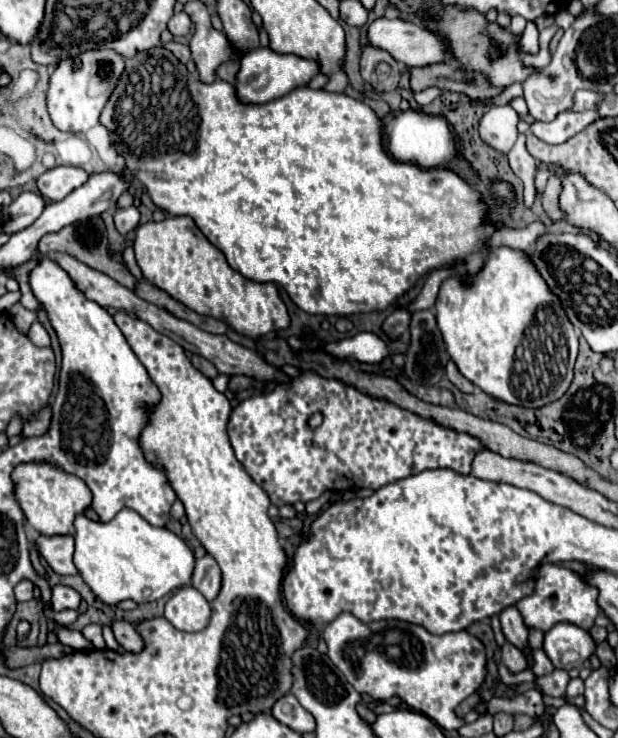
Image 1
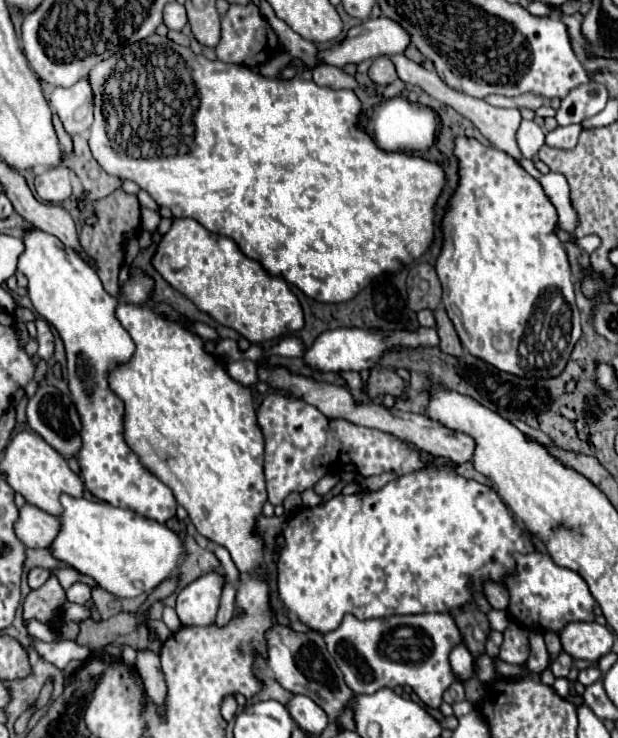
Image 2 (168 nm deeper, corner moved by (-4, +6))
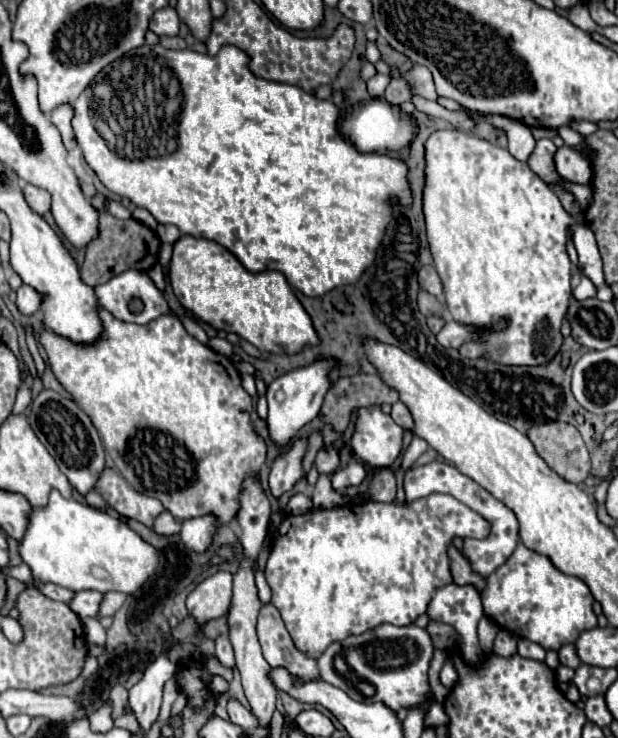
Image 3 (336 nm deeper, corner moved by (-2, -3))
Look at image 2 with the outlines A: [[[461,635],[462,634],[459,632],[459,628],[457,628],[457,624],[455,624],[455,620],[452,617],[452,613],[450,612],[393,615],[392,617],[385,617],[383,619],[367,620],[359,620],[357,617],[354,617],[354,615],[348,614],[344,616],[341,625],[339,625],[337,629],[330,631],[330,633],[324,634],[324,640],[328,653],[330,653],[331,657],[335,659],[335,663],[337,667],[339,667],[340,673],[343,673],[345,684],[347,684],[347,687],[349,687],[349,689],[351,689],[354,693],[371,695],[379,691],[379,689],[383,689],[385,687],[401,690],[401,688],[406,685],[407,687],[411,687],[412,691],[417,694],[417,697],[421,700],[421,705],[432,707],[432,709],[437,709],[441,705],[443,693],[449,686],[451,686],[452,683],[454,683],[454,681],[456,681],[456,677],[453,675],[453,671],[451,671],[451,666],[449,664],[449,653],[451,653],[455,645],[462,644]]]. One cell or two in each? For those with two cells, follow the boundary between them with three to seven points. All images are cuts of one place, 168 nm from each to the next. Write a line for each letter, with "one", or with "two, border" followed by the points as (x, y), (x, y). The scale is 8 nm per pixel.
A: one

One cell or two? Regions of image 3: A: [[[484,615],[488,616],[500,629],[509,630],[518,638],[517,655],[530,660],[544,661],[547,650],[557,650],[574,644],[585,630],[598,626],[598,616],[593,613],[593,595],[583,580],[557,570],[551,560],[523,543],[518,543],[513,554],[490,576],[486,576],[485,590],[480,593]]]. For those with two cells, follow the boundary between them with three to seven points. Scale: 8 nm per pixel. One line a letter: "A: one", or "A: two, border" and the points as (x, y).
A: two, border (518, 639), (524, 637), (540, 644), (546, 650)

